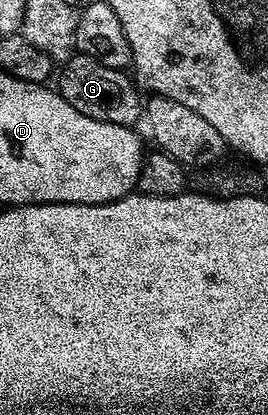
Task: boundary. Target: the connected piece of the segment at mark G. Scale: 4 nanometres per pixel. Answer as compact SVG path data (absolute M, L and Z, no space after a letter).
M75 52L66 62L62 63L57 89L63 99L77 112L85 112L85 116L93 116L97 120L105 120L113 124L134 127L135 121L141 118L141 98L135 91L135 86L126 77L124 71L105 68L97 60Z

